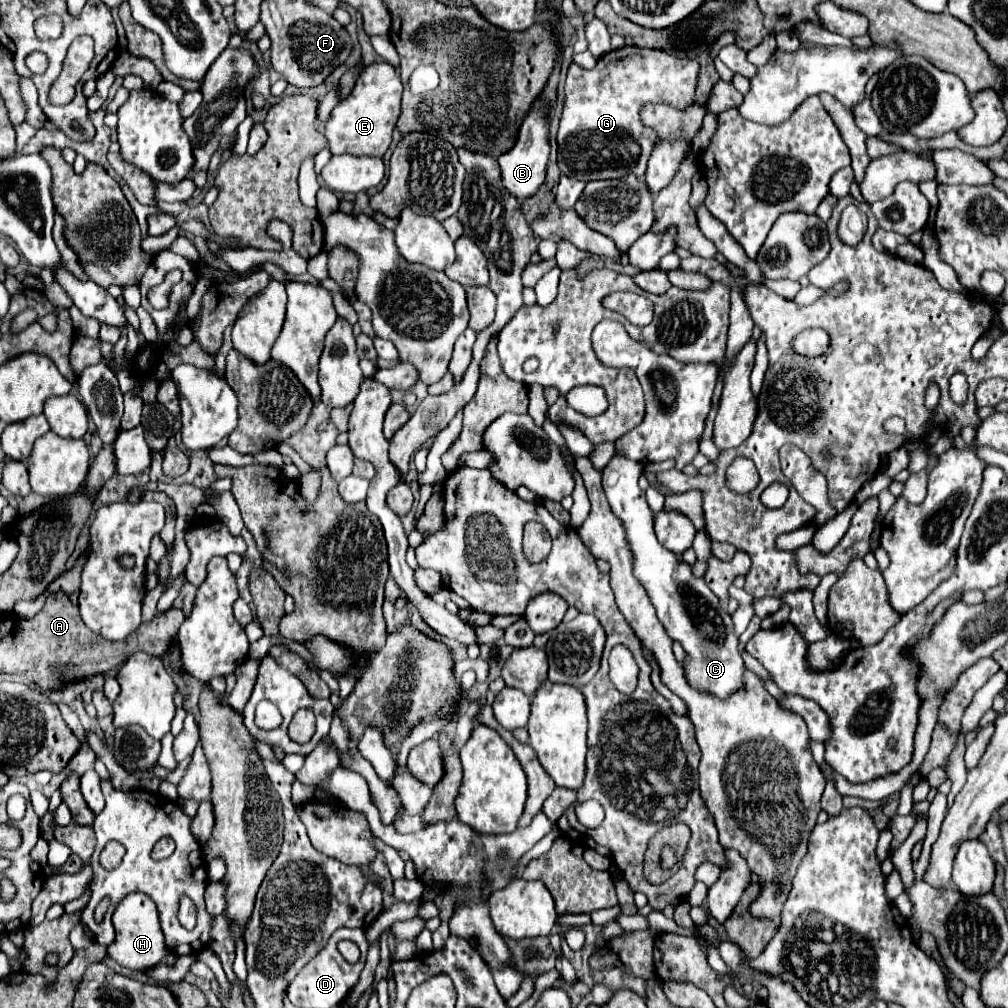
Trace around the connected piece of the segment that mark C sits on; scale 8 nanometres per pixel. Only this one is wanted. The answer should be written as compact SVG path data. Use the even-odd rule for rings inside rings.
M614 456L612 462L602 470L602 486L604 486L604 492L606 492L608 504L614 512L614 516L622 520L622 526L624 526L624 532L626 532L626 542L630 546L632 562L634 562L634 576L646 588L646 592L652 600L652 606L656 608L658 620L664 624L668 636L672 640L680 642L682 648L688 652L688 660L684 662L684 668L686 668L686 676L688 676L690 684L698 690L706 690L706 692L712 692L720 698L726 698L728 694L736 692L742 686L742 670L744 670L744 662L738 654L738 638L734 636L734 626L732 626L730 614L726 610L722 610L718 596L708 588L704 578L694 578L692 566L682 562L674 552L666 550L656 540L654 526L652 526L654 512L650 510L650 506L646 502L644 490L640 490L640 486L638 486L640 472L642 472L640 462L628 462L626 458L620 458L620 456Z

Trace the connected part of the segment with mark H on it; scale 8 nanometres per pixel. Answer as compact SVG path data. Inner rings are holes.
M134 892L130 896L126 896L114 910L112 916L112 924L116 930L116 940L108 946L106 952L106 960L118 962L120 966L126 966L130 970L138 970L138 972L148 972L152 970L156 964L166 960L168 948L164 944L164 934L160 930L160 920L158 920L158 912L154 902L150 902L150 898L142 892Z

